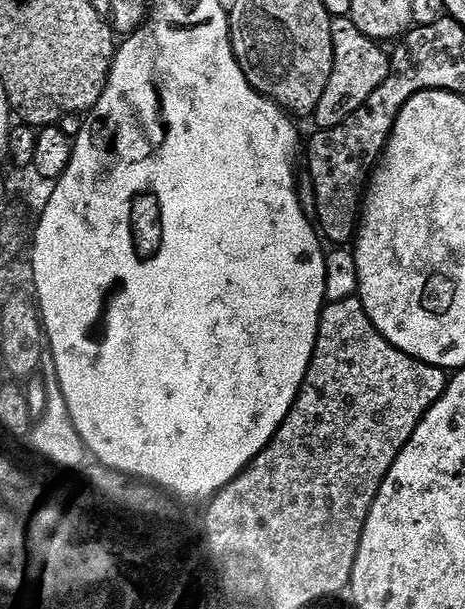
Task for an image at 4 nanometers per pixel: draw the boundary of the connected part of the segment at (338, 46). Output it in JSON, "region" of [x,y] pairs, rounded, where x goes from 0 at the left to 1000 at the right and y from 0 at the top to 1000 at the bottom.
{"region":[[[757,28],[716,30],[716,108],[712,130],[703,130],[703,149],[695,149],[695,163],[686,163],[686,176],[671,190],[671,197],[682,199],[682,212],[710,212],[738,202],[746,189],[763,189],[763,182],[772,182],[806,151],[806,143],[832,130],[839,89],[819,80],[826,79],[813,69],[763,44]]]}

